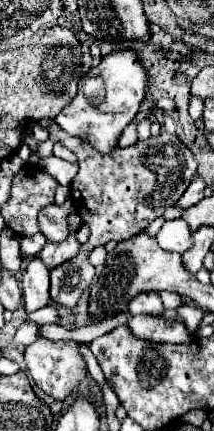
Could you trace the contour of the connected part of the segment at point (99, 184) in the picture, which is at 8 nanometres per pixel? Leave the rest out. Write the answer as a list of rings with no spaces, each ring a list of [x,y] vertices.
[[[49,121],[49,137],[46,141],[37,142],[30,133],[23,137],[23,142],[42,159],[47,158],[45,148],[52,150],[55,143],[63,143],[79,159],[79,173],[71,183],[71,199],[75,211],[91,229],[91,237],[85,245],[81,245],[79,257],[51,271],[51,299],[65,307],[73,307],[79,295],[93,281],[93,275],[87,275],[89,251],[97,245],[109,243],[111,239],[123,241],[143,231],[153,219],[161,217],[167,207],[177,203],[177,199],[197,175],[197,161],[193,153],[175,135],[165,133],[165,129],[159,137],[137,141],[131,147],[113,151],[111,155],[101,155],[83,139],[67,135],[63,129],[57,127],[55,121]]]

